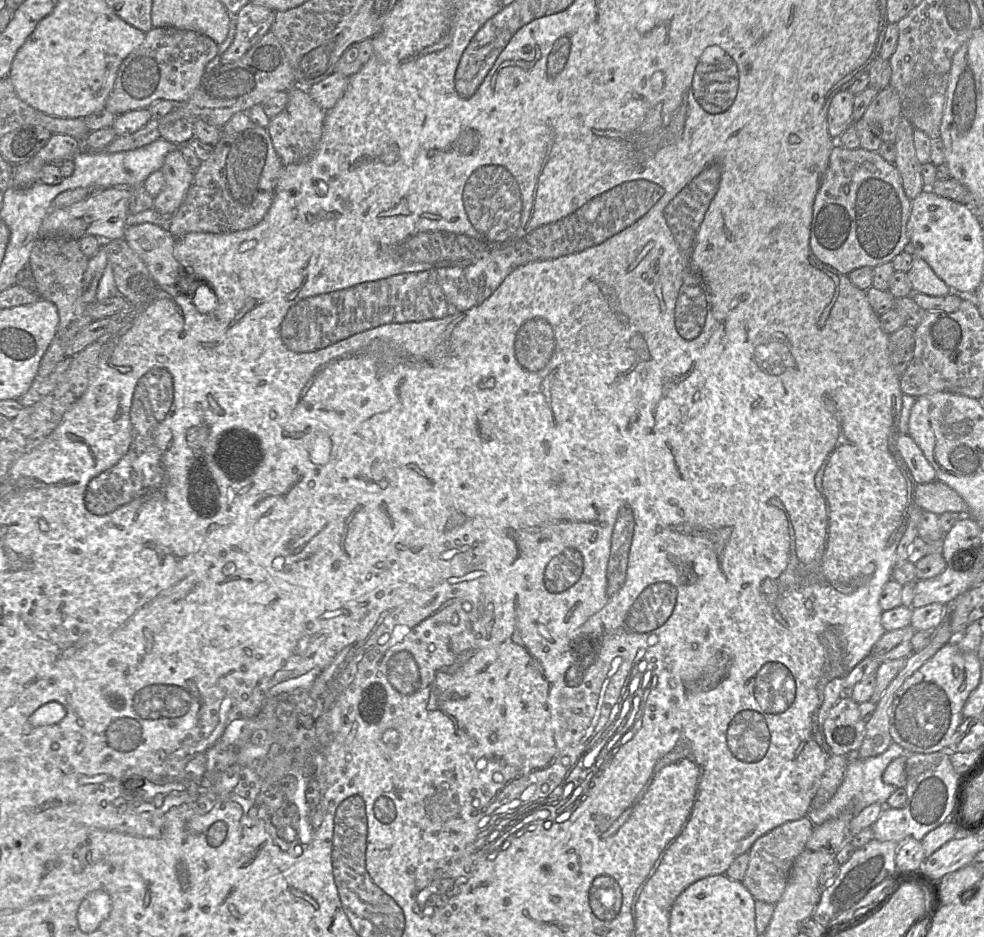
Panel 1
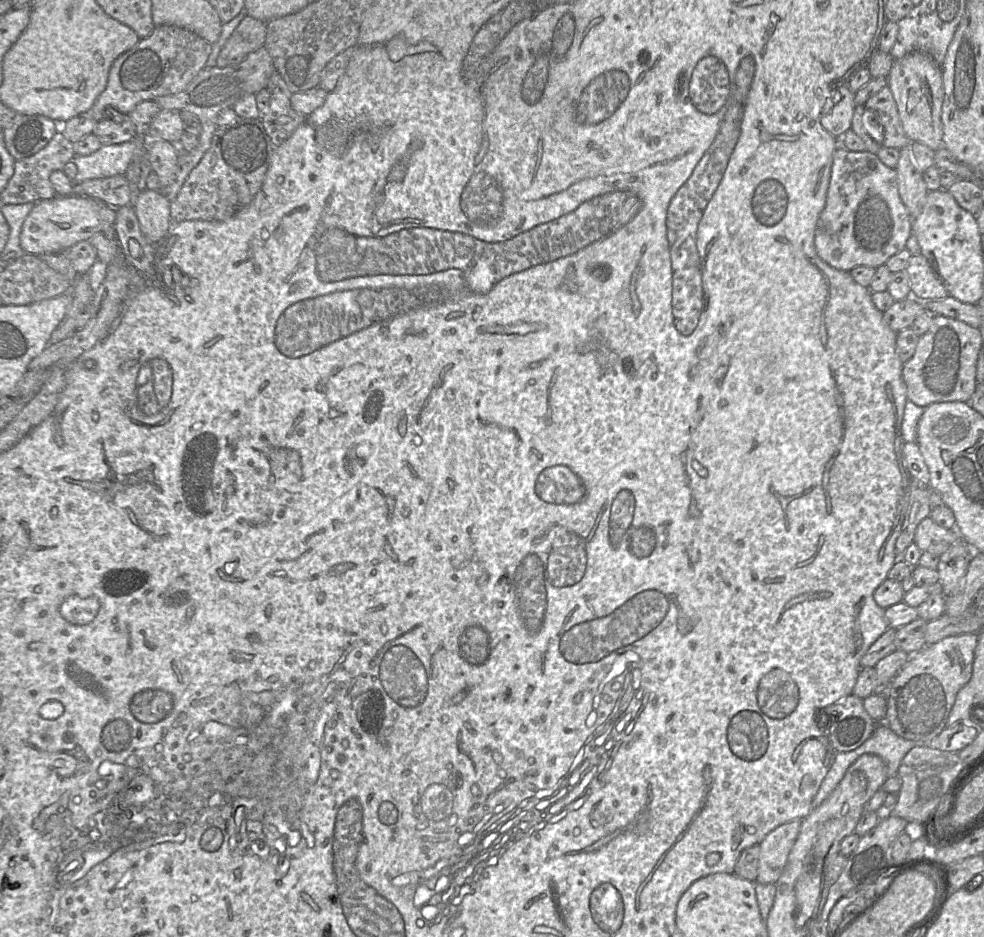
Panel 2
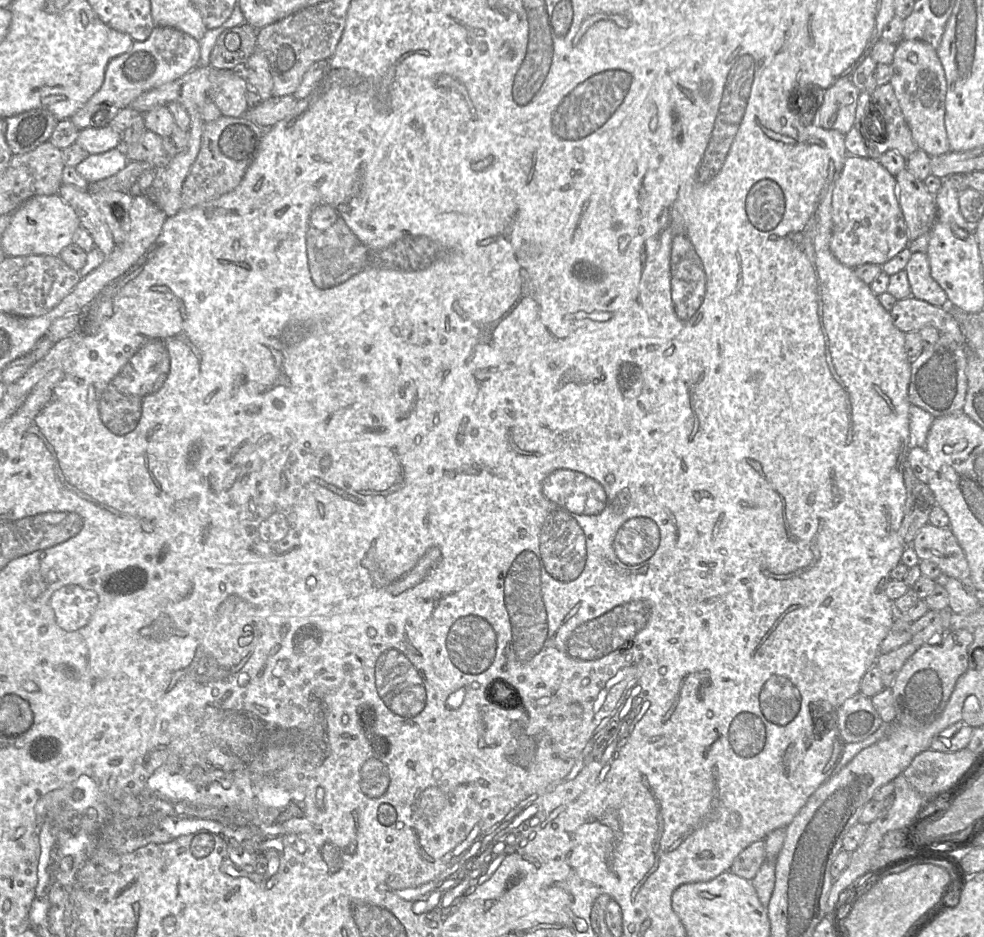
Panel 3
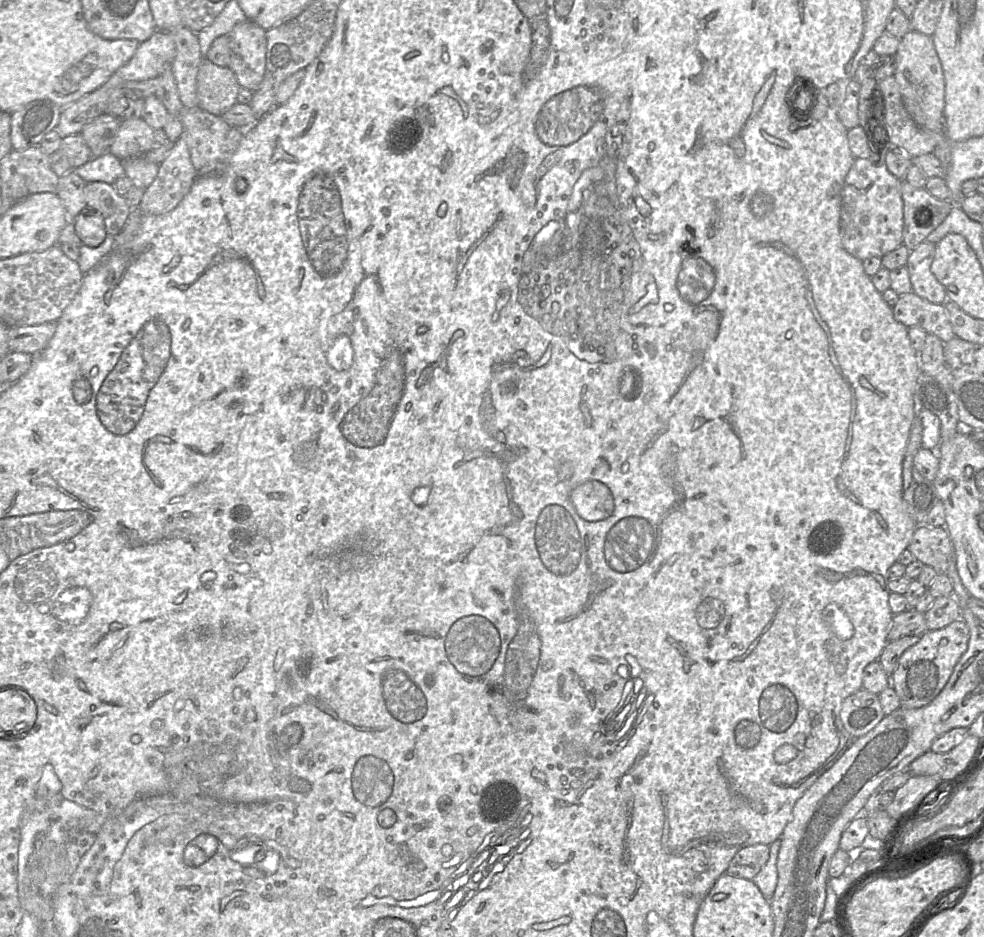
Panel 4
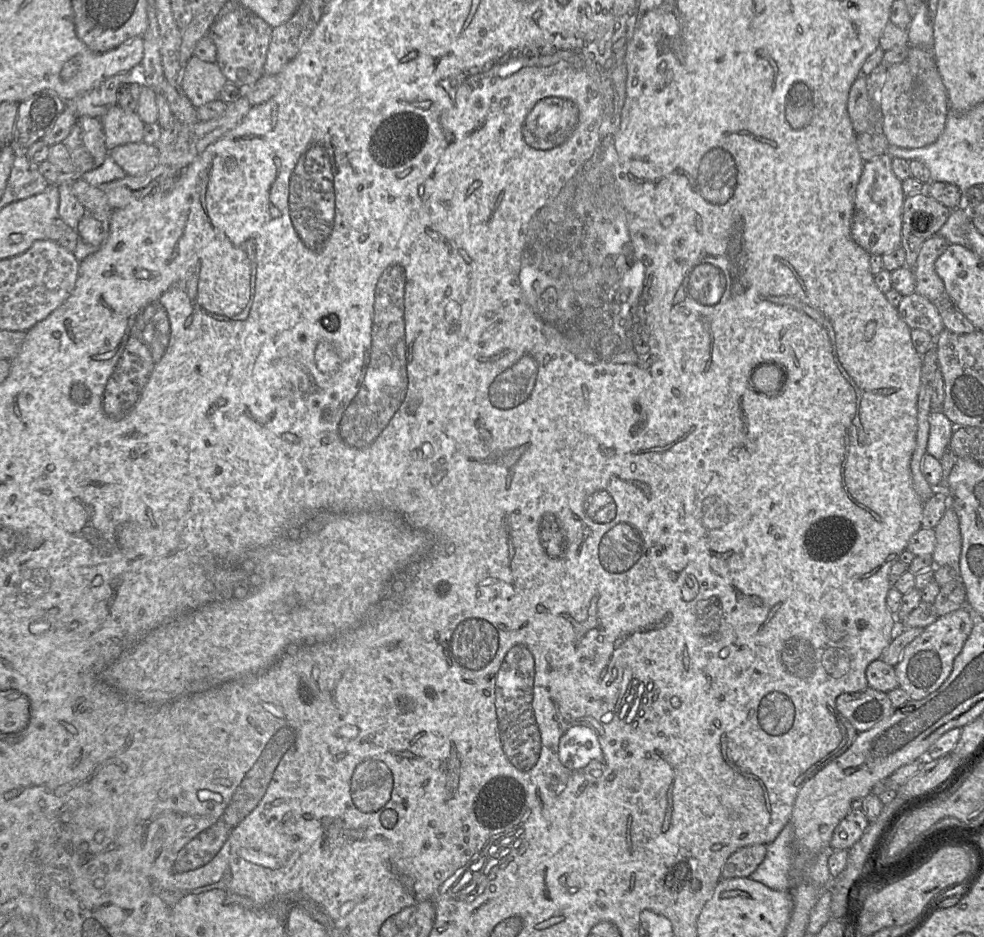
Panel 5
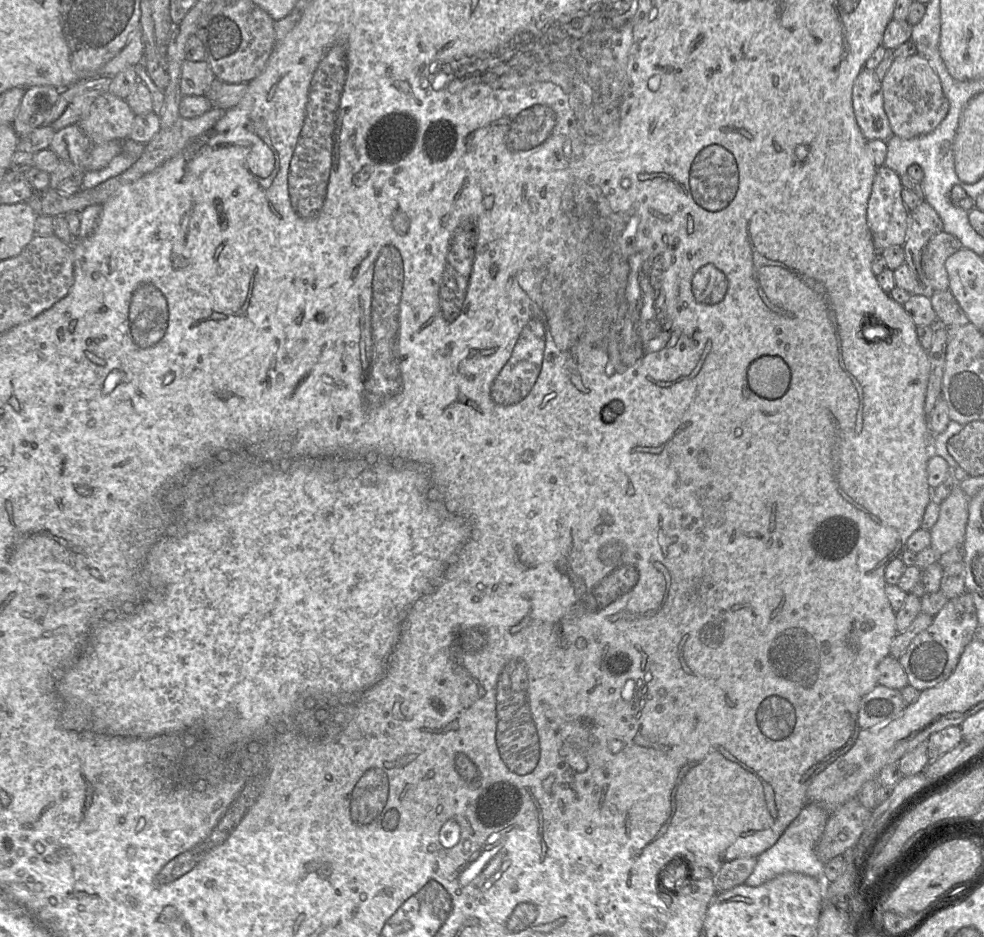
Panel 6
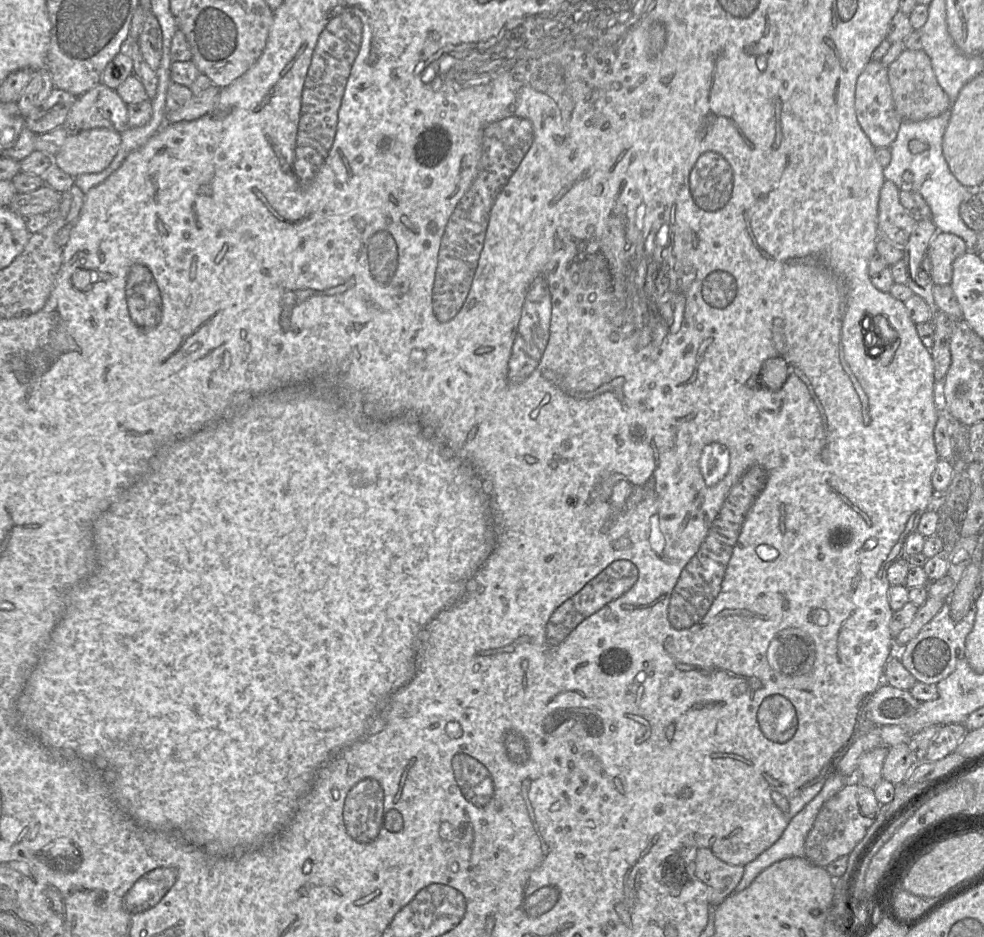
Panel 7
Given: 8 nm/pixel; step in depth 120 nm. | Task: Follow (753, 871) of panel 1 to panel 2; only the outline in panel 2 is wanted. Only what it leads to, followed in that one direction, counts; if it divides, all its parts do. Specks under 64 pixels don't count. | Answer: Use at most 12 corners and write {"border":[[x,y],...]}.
{"border":[[802,819],[784,823],[759,843],[754,882],[775,884]]}

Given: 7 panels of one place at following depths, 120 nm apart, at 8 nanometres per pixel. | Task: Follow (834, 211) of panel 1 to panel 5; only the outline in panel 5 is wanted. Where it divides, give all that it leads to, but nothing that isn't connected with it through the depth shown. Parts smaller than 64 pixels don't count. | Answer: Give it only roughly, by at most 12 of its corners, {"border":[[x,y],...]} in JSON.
{"border":[[886,152],[864,162],[851,236],[870,255],[901,246],[902,181]]}

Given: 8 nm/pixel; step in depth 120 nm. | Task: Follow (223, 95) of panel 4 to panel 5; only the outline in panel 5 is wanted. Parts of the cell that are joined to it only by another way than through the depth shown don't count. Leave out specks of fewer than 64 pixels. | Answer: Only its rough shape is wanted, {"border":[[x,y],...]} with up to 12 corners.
{"border":[[192,56],[181,88],[197,108],[218,100],[227,81],[217,63]]}

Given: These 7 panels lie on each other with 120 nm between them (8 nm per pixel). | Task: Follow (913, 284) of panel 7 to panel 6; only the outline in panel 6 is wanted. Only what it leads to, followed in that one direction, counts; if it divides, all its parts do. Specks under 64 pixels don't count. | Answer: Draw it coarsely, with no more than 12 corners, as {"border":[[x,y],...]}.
{"border":[[926,201],[909,212],[904,262],[919,292],[930,292],[922,250],[942,230]]}

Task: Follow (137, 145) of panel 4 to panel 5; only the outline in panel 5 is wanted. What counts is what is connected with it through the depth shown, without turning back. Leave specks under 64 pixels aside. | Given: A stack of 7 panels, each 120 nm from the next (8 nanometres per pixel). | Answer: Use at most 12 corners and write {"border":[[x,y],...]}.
{"border":[[114,105],[100,120],[108,152],[143,140],[136,112]]}

